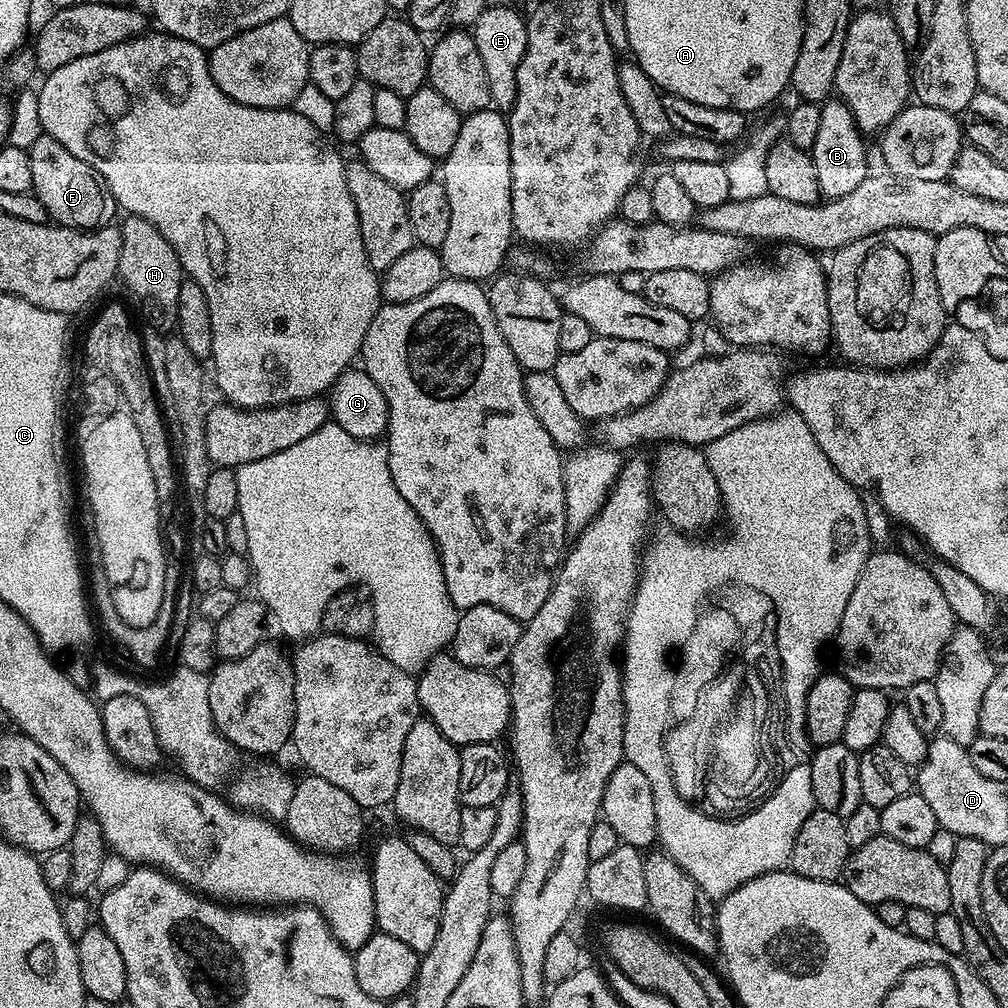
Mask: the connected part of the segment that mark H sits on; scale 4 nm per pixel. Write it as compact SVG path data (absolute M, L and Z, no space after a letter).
M128 214L119 221L122 234L122 254L120 255L119 279L140 299L144 312L160 328L176 328L178 314L178 290L185 282L183 268L174 254L174 246L162 238L162 234L146 218Z

